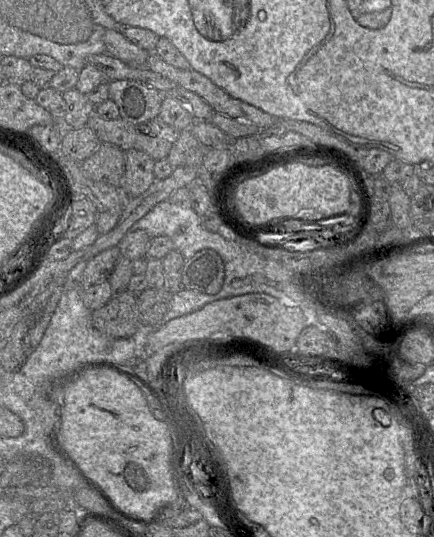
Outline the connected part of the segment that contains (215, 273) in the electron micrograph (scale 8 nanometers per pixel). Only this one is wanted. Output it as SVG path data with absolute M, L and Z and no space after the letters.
M204 249L185 260L182 272L184 288L213 295L222 289L224 281L224 264L216 251Z

